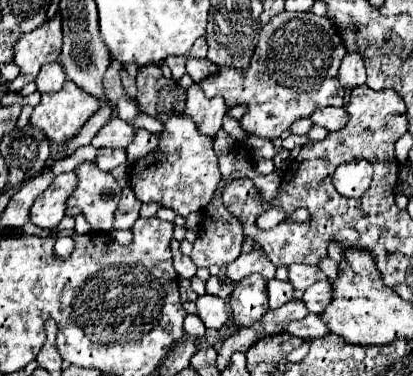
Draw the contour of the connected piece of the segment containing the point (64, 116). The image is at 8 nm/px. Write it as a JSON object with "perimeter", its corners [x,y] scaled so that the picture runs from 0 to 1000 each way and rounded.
{"perimeter":[[[157,215],[148,242],[104,247],[99,274],[80,290],[75,332],[104,343],[119,375],[157,380],[186,359],[240,279],[240,263],[201,247],[177,215]]]}

